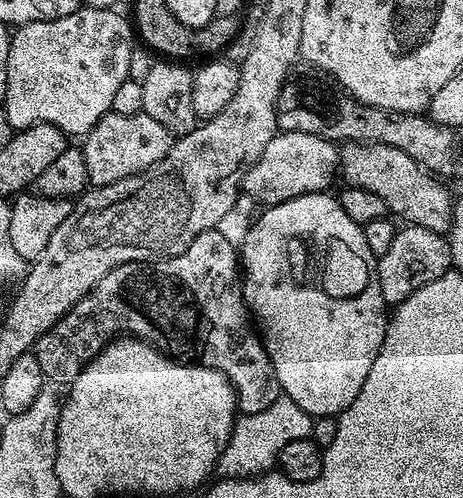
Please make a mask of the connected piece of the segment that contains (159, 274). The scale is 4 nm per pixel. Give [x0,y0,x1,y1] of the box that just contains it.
[34,229,282,414]

